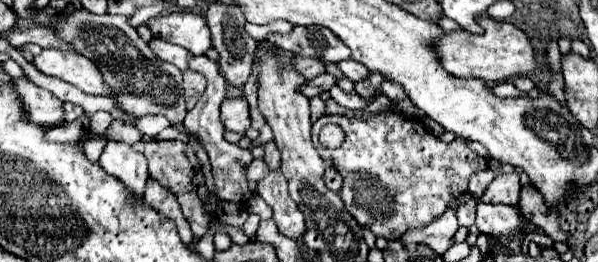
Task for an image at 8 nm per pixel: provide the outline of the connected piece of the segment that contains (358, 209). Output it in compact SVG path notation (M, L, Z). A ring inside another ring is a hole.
M386 111L378 115L364 115L360 119L348 119L344 115L324 115L312 125L312 141L322 159L330 159L334 169L342 175L340 197L350 215L358 221L360 227L370 229L376 237L400 239L404 231L426 227L432 219L438 219L450 203L468 193L468 181L474 173L488 169L484 157L470 151L468 143L456 137L452 143L444 143L438 137L430 135L424 129L420 119L404 119L396 111ZM326 123L336 123L344 129L346 139L338 149L326 149L318 141L318 131Z

